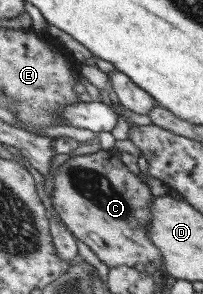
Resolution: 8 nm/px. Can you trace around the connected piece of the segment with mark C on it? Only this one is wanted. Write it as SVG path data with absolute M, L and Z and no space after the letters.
M100 149L93 154L79 154L65 160L56 169L53 176L53 190L51 190L51 204L65 227L79 242L82 242L104 265L109 267L127 266L136 264L155 264L157 269L162 268L162 257L153 243L147 237L147 222L151 220L149 204L154 196L147 185L132 173L121 161L117 150Z

